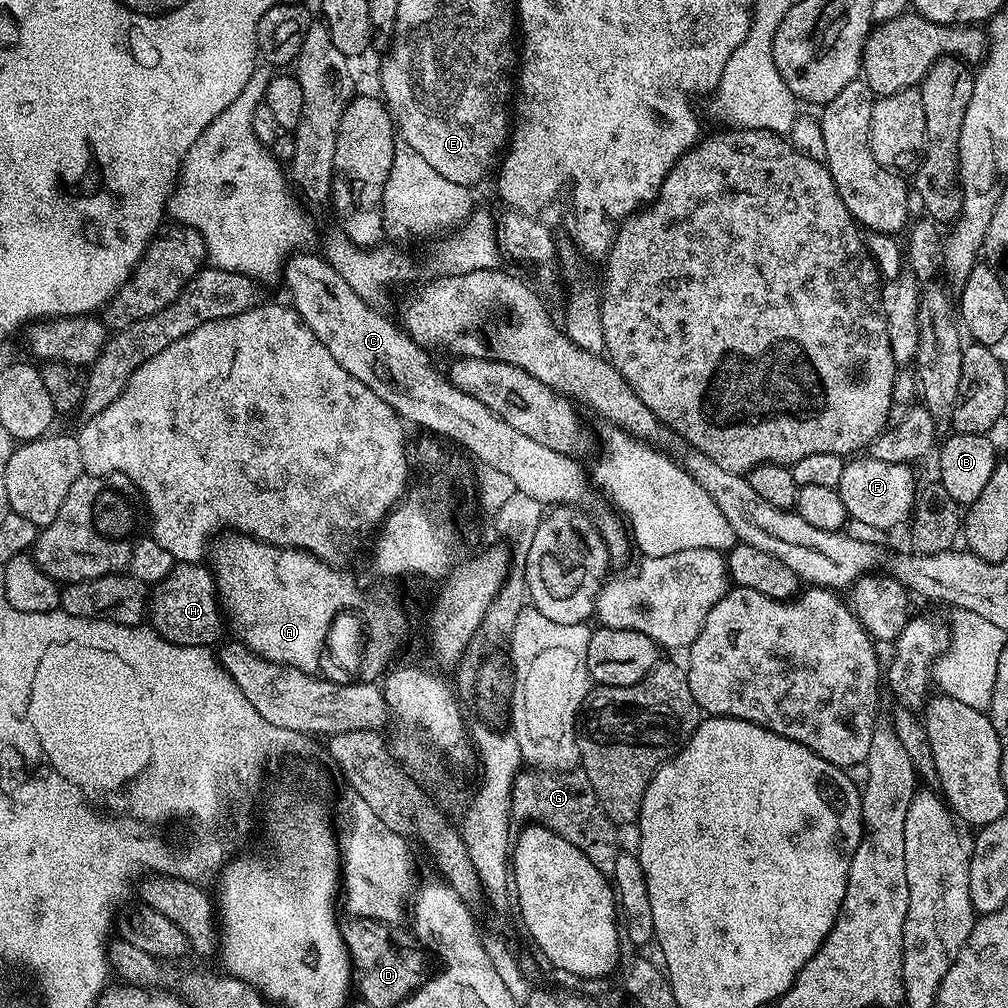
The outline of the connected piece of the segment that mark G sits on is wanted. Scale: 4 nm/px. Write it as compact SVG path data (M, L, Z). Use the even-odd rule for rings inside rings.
M583 769L563 772L552 770L522 770L512 781L511 814L509 821L516 826L540 824L558 834L575 849L582 850L598 871L611 875L620 850L617 827L598 802L597 795Z

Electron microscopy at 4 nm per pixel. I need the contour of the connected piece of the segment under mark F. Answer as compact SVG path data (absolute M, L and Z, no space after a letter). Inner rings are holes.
M852 458L845 463L838 489L842 506L846 506L849 517L870 530L893 530L903 520L905 523L911 517L918 491L913 469L906 464L878 462L871 458L856 459L860 458Z

